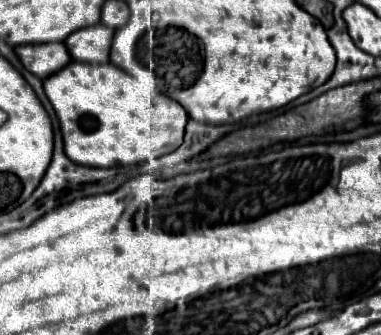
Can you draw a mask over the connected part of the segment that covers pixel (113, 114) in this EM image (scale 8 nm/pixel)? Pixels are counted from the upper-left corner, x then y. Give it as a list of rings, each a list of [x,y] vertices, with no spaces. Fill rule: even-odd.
[[[72,61],[64,69],[44,79],[44,91],[60,119],[60,129],[64,137],[64,151],[78,165],[88,167],[118,167],[118,165],[134,165],[150,159],[158,159],[166,153],[172,153],[184,139],[184,129],[188,123],[188,113],[184,107],[166,97],[154,87],[140,83],[136,77],[118,69],[112,63],[96,65]]]

